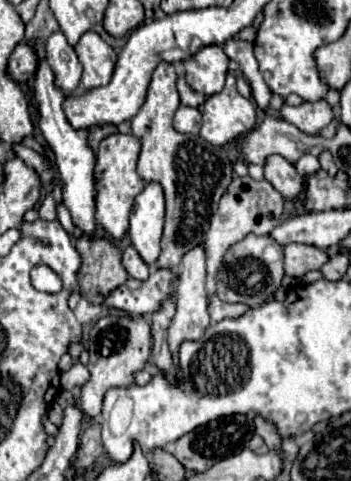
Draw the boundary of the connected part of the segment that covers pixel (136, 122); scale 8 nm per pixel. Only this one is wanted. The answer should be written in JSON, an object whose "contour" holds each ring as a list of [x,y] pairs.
{"contour":[[[160,62],[154,68],[146,100],[138,114],[132,118],[132,134],[140,140],[142,150],[138,156],[138,174],[144,182],[160,182],[166,196],[166,226],[162,236],[162,252],[154,268],[176,268],[182,252],[194,244],[202,244],[204,230],[210,226],[210,216],[218,206],[218,200],[226,192],[232,180],[232,162],[224,148],[210,142],[180,134],[172,128],[172,116],[180,106],[176,90],[178,72],[174,64]]]}

